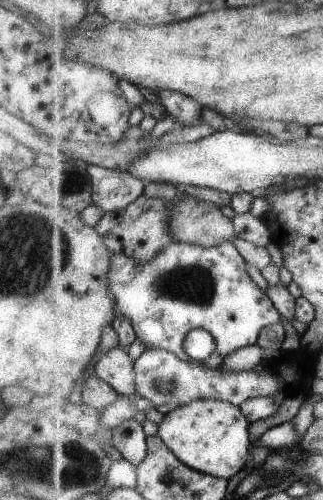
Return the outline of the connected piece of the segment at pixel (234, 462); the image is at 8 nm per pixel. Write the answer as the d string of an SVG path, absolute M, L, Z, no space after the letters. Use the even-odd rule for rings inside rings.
M195 400L164 415L159 435L187 465L215 477L235 477L243 471L251 456L251 423L244 409L223 400Z

